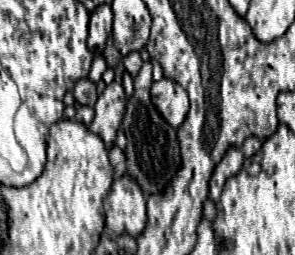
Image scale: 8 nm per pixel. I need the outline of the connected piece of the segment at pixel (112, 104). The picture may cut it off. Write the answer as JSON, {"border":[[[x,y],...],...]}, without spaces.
{"border":[[[118,82],[108,84],[94,104],[94,120],[88,126],[88,130],[104,140],[106,150],[112,150],[112,146],[116,144],[116,134],[122,126],[124,108],[126,108],[126,96],[122,84]]]}

